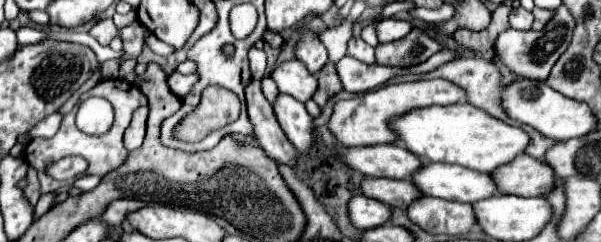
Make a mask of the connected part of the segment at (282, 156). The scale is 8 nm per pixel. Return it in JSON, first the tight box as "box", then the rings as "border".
{"box":[246,79,296,163],"border":[[[256,79],[248,83],[246,105],[248,105],[248,119],[254,127],[254,137],[258,145],[266,151],[270,159],[280,163],[292,163],[292,159],[296,159],[296,149],[286,139],[282,127],[276,123],[274,109],[262,95],[260,81]]]}

